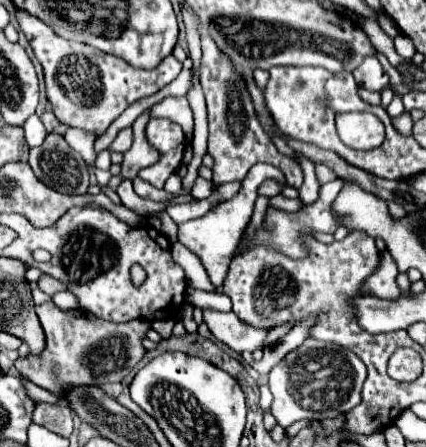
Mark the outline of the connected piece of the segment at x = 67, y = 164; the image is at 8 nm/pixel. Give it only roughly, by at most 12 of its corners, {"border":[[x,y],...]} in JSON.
{"border":[[62,135],[30,149],[34,175],[84,195],[88,165]]}

